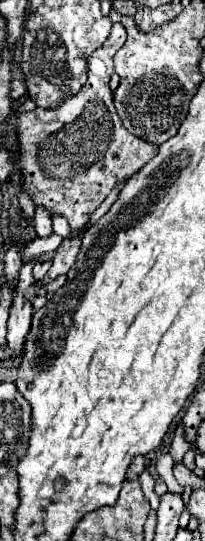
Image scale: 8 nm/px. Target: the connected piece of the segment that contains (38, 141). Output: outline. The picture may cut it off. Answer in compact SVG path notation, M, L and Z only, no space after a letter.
M114 23L106 43L88 57L88 81L76 95L56 109L38 107L36 111L16 115L22 191L30 195L34 205L44 207L50 217L66 217L74 231L84 229L92 211L98 209L118 183L128 181L158 155L158 145L146 143L124 129L112 103L112 91L108 87L114 73L112 57L124 41L124 27Z

